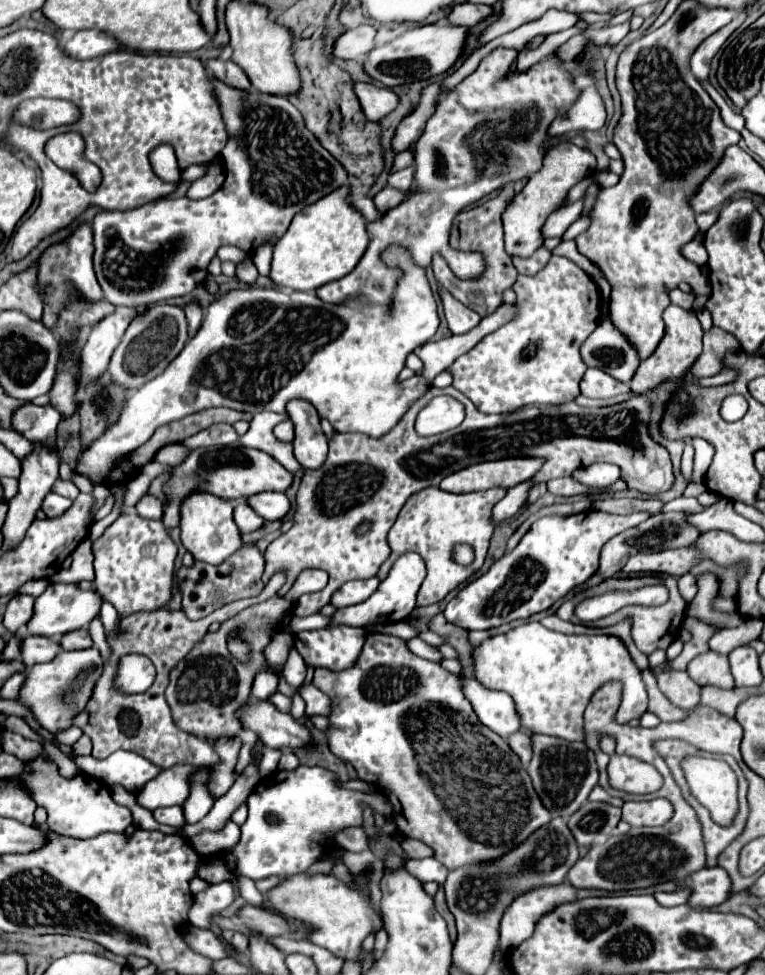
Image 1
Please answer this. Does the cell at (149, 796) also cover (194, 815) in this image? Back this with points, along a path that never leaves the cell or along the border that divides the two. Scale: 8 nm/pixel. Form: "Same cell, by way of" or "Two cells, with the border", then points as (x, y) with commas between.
Two cells, with the border (182, 806), (182, 803), (187, 802), (188, 795), (191, 792), (191, 774), (200, 772)

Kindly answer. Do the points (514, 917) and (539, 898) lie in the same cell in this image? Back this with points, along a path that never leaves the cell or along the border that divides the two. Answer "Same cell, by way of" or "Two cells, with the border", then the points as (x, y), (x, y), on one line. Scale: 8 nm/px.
Same cell, by way of (529, 909)

